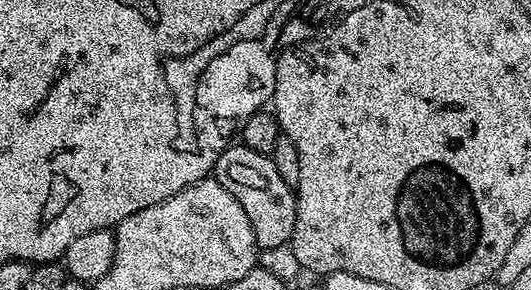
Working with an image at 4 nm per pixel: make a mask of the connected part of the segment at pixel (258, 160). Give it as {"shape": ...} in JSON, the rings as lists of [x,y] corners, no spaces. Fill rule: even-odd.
{"shape":[[[242,145],[229,146],[215,162],[213,178],[241,201],[241,209],[245,209],[245,217],[249,217],[249,225],[253,227],[256,248],[273,249],[290,244],[297,217],[296,192],[285,185],[270,155],[262,155]]]}

